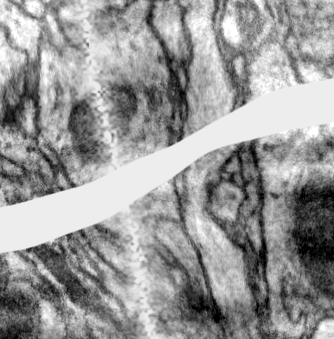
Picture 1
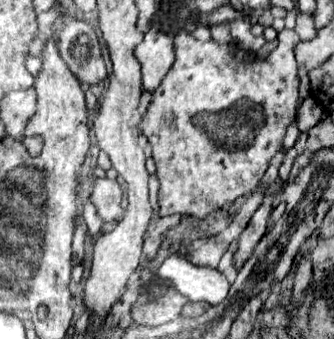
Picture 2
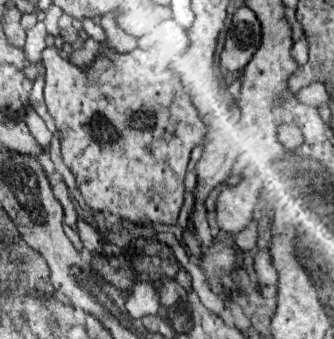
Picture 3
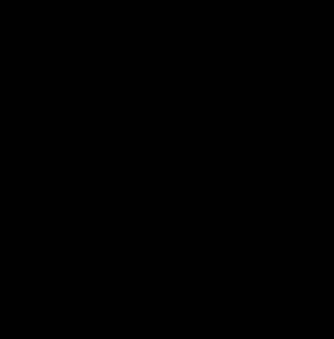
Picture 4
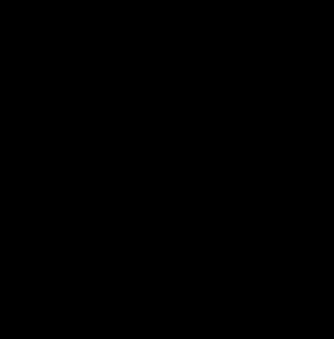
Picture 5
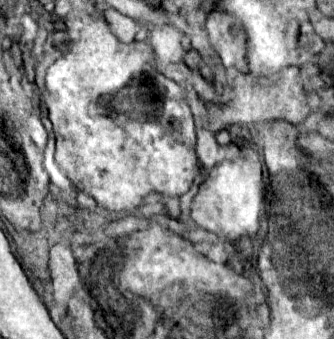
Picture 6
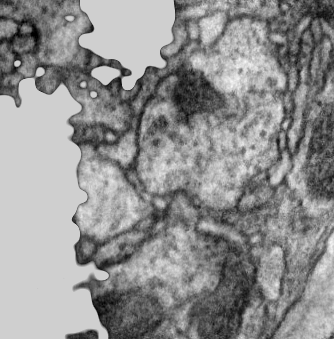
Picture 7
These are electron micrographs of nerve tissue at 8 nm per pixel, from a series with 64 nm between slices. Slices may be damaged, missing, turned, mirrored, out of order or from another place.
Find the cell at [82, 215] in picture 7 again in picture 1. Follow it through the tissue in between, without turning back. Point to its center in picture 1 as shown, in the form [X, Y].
[225, 198]

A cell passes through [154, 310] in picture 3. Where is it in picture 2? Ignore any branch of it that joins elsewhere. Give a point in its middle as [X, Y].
[199, 285]

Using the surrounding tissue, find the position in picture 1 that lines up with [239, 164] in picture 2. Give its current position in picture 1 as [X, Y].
[95, 165]

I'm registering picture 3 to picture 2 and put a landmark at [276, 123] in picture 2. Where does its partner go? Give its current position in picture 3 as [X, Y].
[70, 134]

